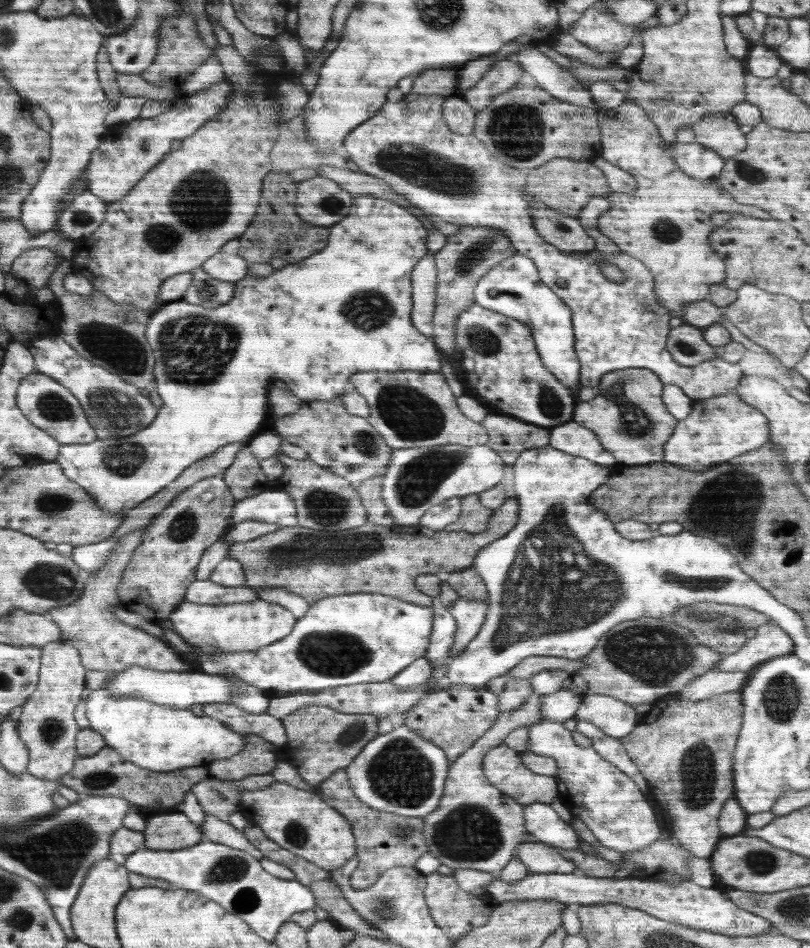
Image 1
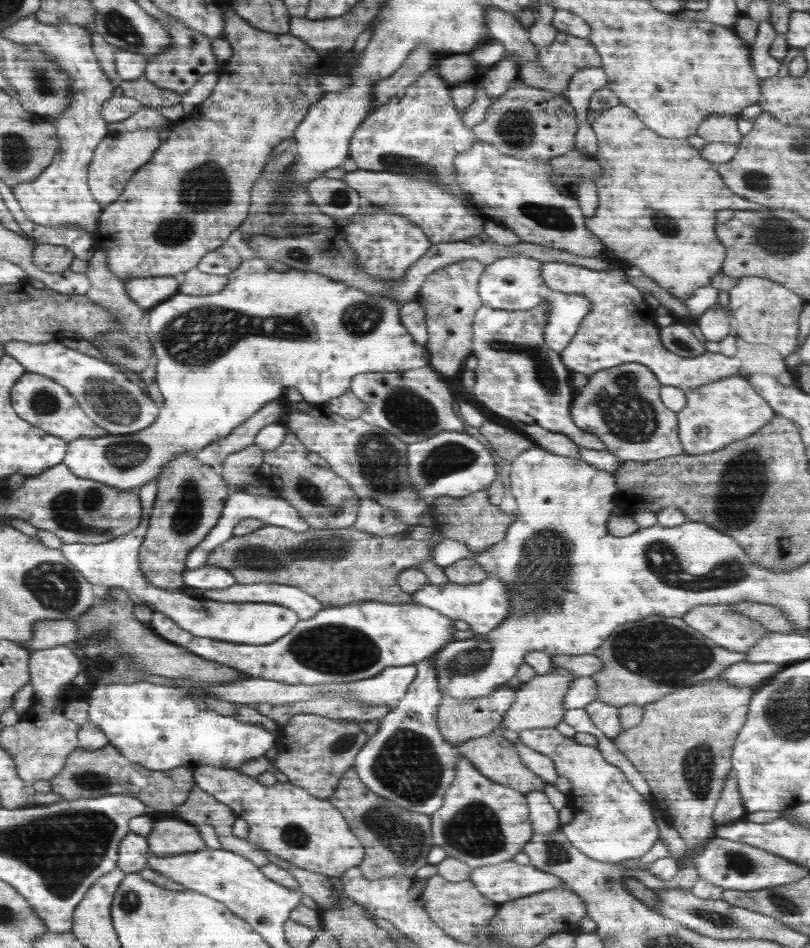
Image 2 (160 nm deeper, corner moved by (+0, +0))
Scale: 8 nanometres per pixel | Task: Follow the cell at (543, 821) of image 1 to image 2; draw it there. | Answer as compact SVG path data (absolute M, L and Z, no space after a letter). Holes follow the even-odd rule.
M555 727L523 730L518 738L532 750L549 756L558 777L566 778L572 784L567 795L575 817L569 825L560 823L558 811L549 803L544 791L530 791L525 796L534 833L553 833L560 829L576 850L594 860L609 863L620 863L629 858L640 859L659 839L649 801L628 782L620 768L606 762L596 747L579 744L574 738L562 735Z

